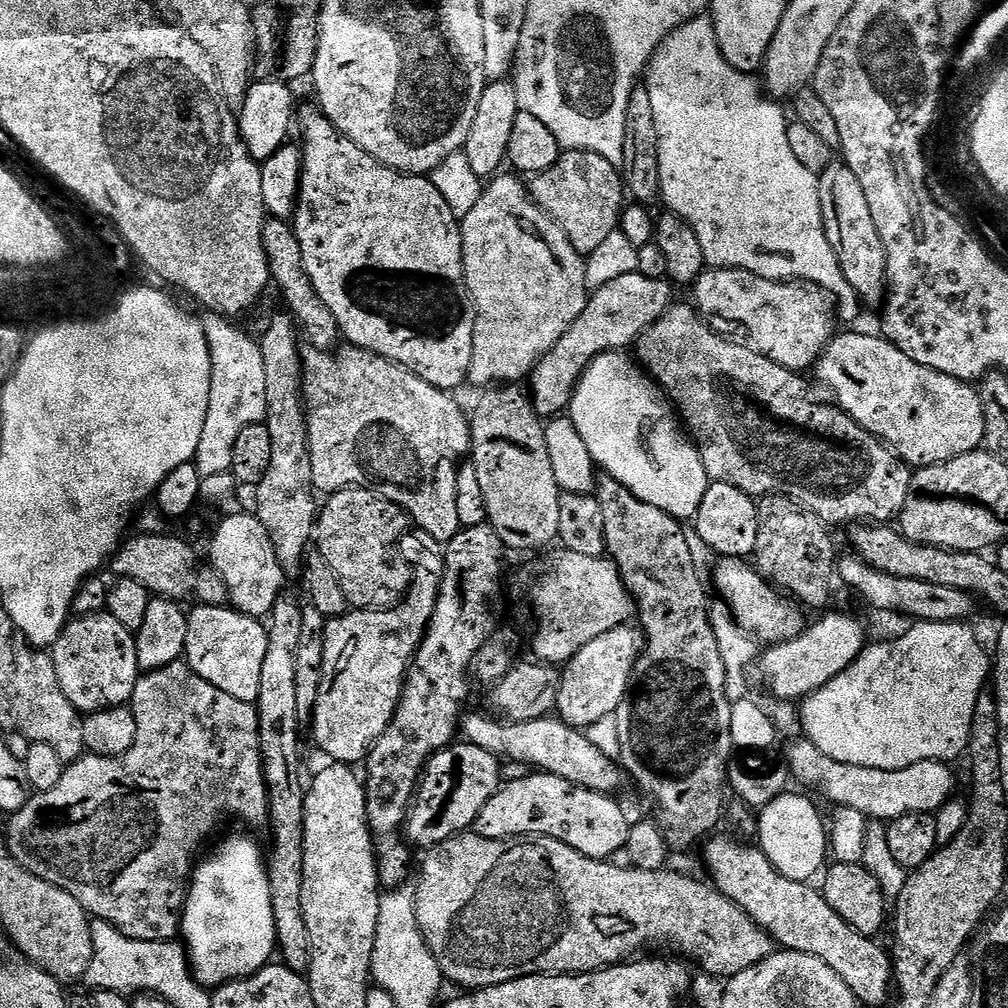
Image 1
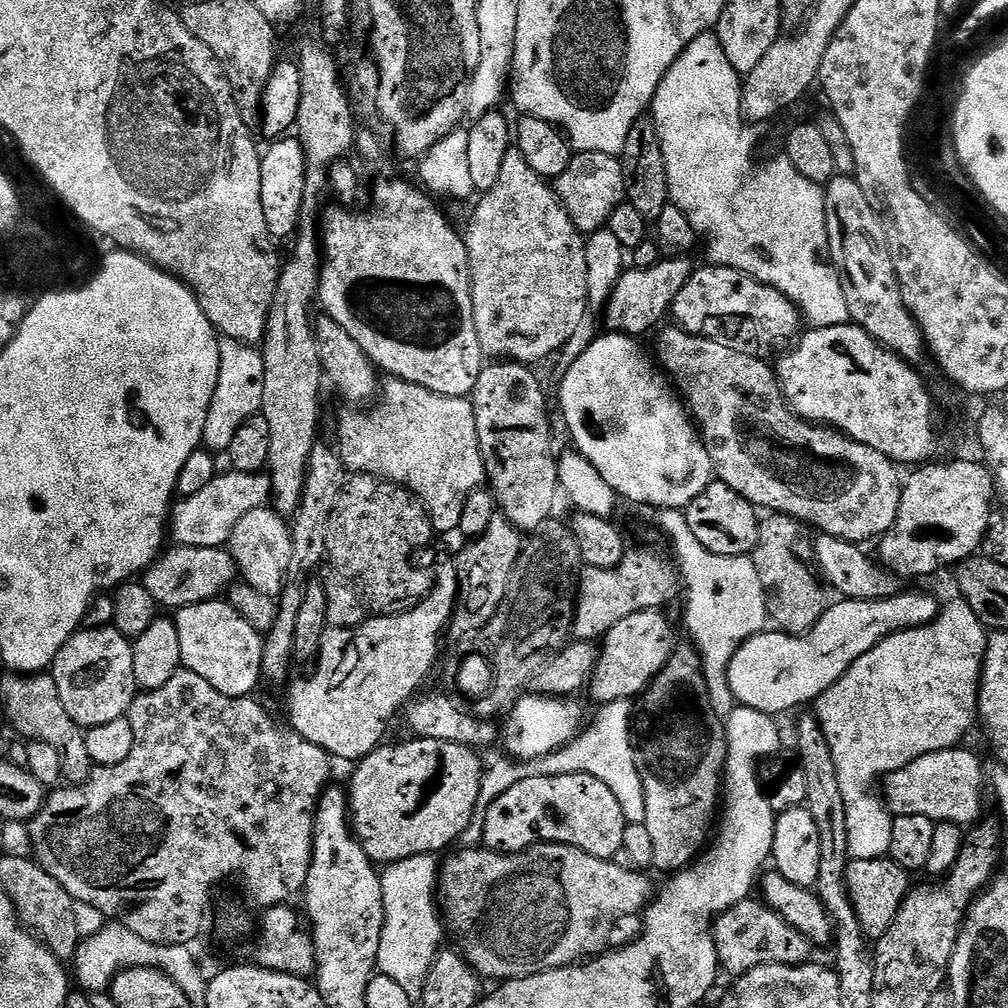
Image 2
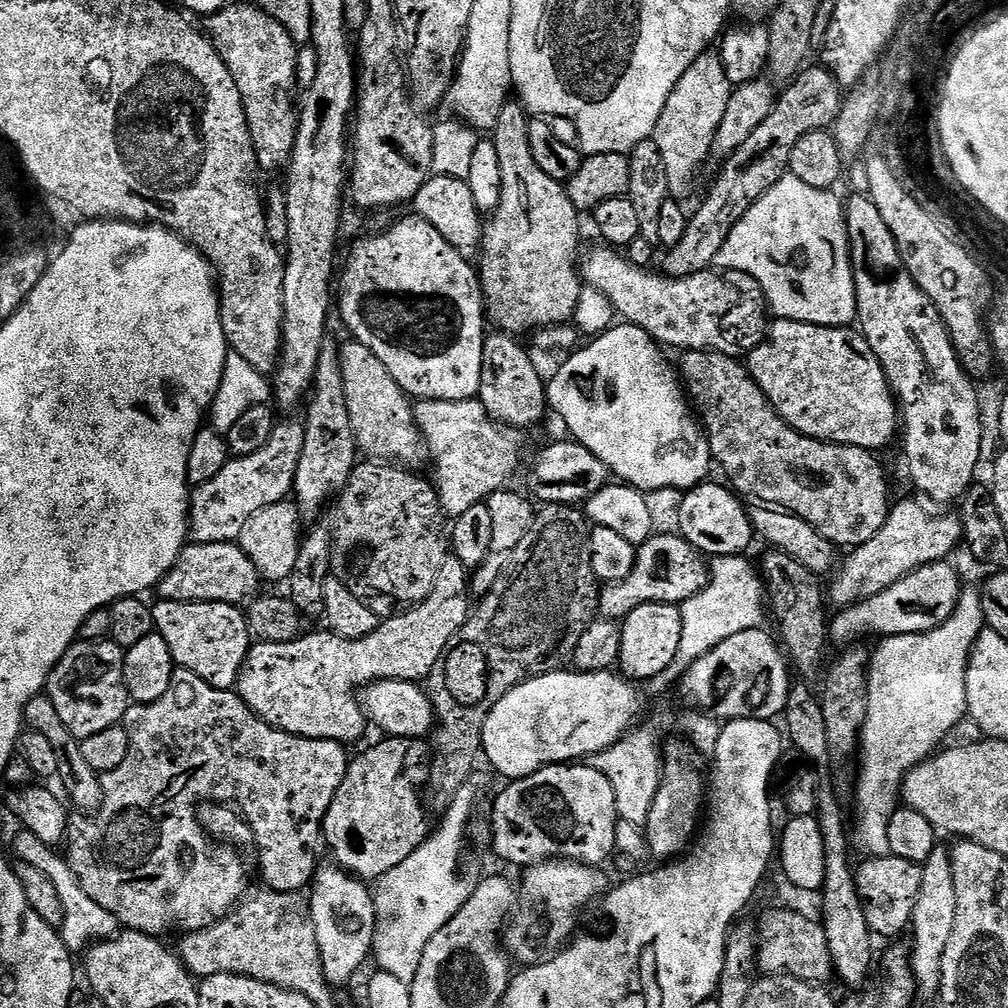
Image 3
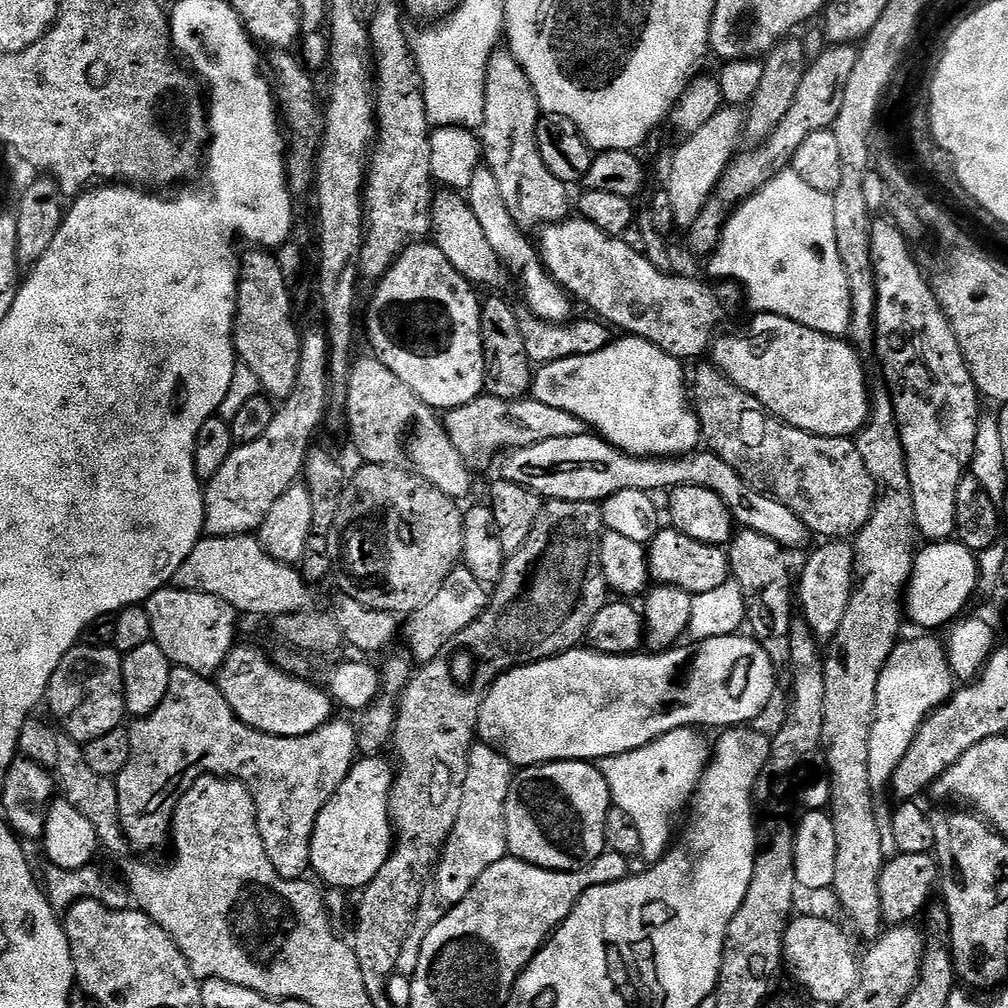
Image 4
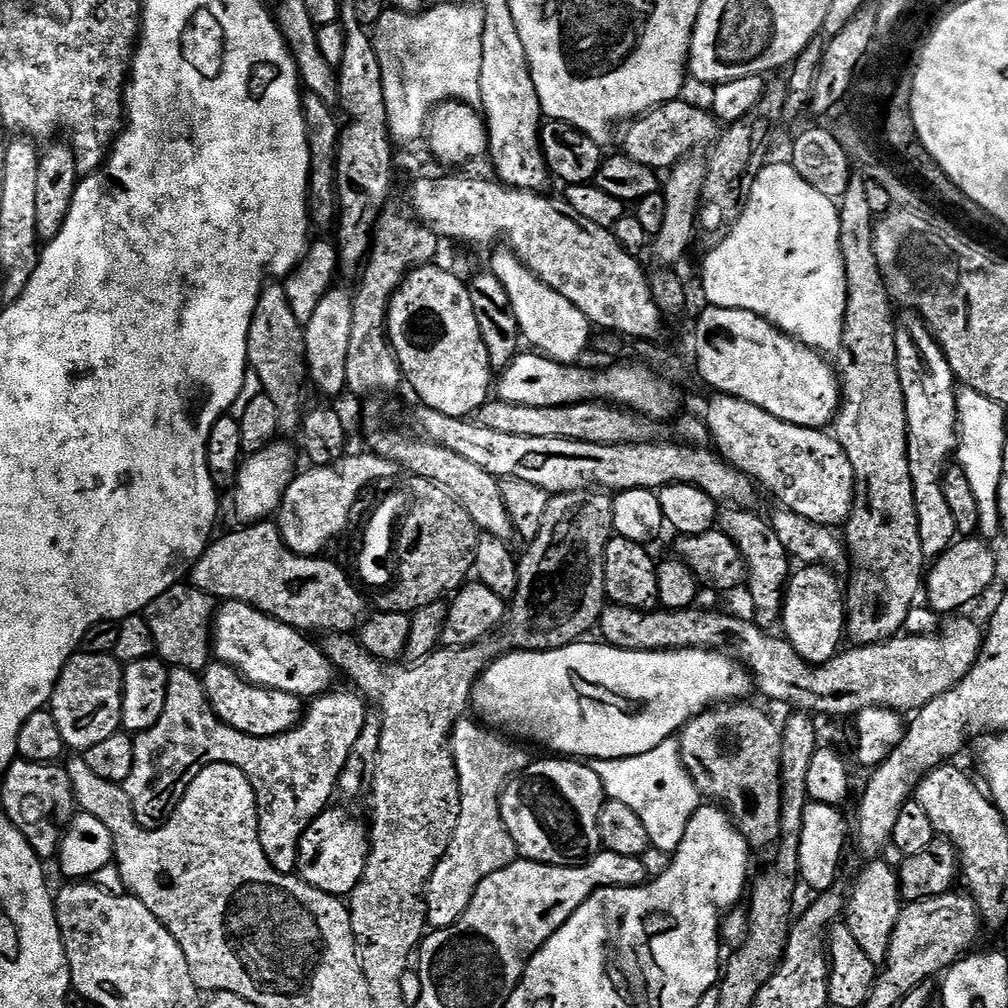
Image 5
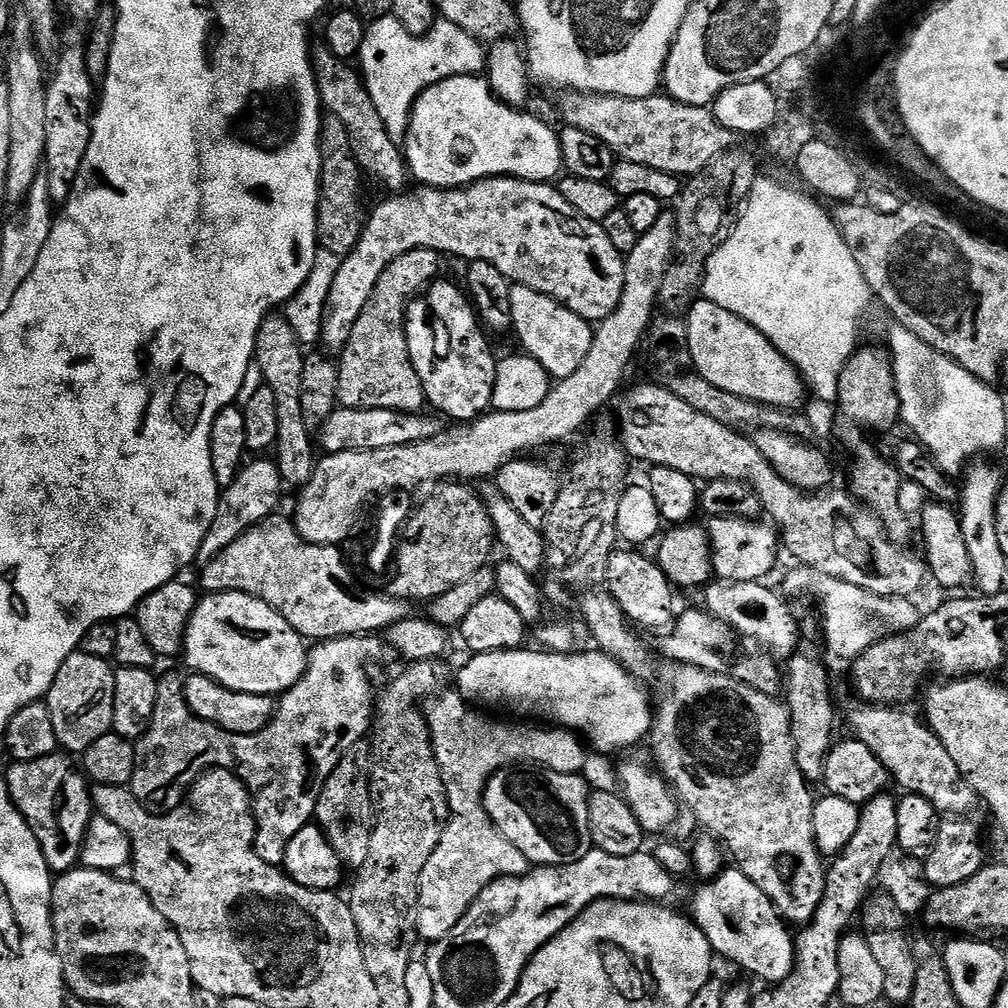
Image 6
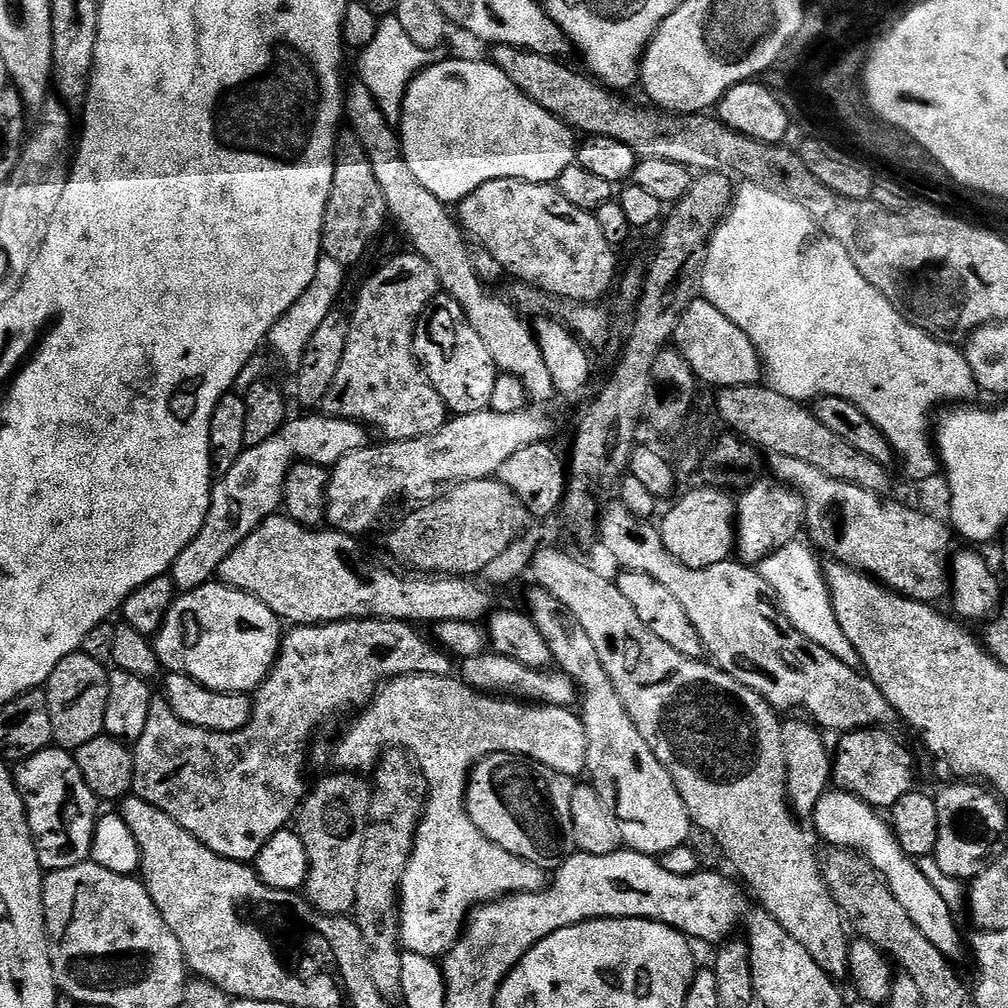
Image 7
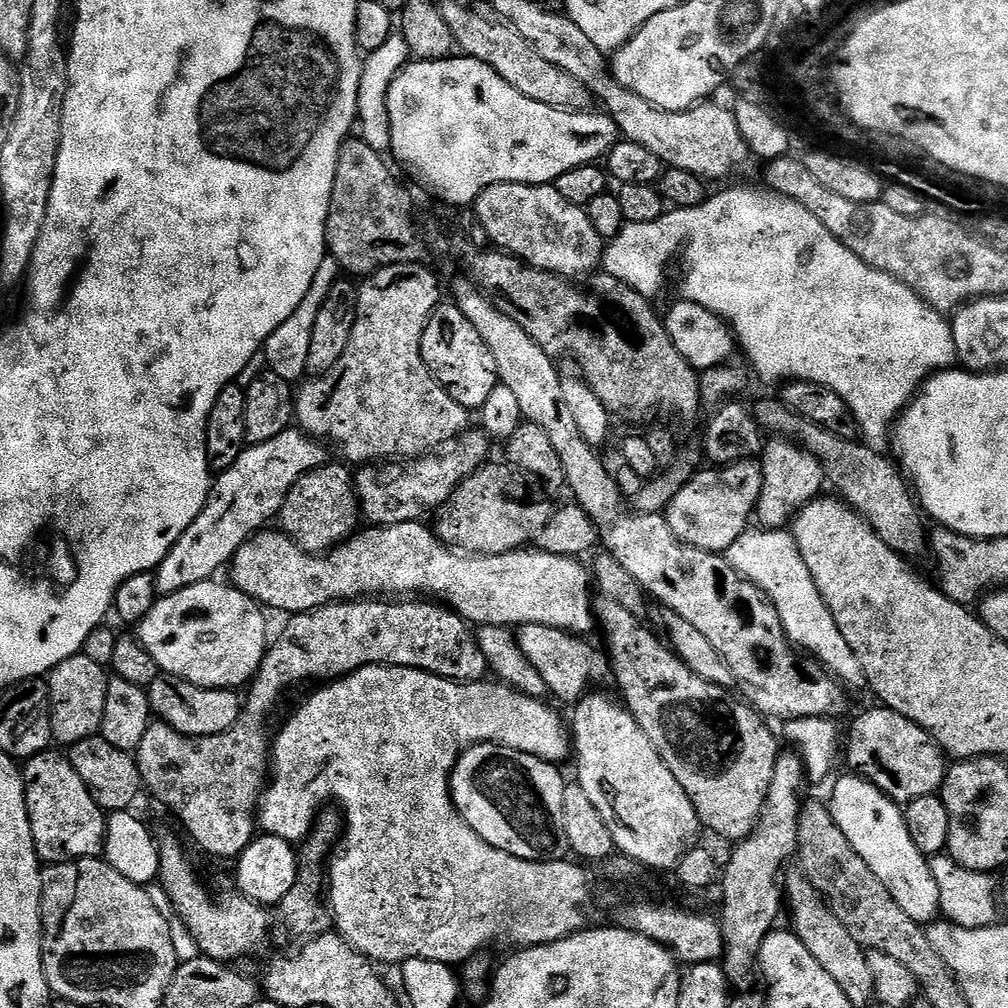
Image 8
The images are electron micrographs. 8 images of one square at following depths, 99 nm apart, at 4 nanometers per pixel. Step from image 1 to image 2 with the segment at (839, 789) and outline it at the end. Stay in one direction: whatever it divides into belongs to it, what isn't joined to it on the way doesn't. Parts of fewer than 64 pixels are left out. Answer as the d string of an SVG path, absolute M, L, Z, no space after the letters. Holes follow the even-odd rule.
M964 746L938 750L934 754L922 754L922 758L914 758L902 770L894 770L889 776L883 777L884 800L893 816L902 814L922 814L922 818L930 818L937 822L971 826L981 819L980 811L984 808L984 768L980 760L972 752L967 752Z

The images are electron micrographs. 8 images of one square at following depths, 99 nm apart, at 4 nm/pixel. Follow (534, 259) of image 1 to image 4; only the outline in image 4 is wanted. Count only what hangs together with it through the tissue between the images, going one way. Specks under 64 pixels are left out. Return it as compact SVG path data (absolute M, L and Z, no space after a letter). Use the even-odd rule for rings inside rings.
M493 52L484 87L484 121L478 130L478 136L484 143L483 163L490 166L494 178L498 178L502 198L506 198L506 206L516 225L524 230L536 230L541 226L569 219L570 216L569 185L554 178L554 174L546 170L542 154L538 154L536 127L541 115L538 98L511 52Z

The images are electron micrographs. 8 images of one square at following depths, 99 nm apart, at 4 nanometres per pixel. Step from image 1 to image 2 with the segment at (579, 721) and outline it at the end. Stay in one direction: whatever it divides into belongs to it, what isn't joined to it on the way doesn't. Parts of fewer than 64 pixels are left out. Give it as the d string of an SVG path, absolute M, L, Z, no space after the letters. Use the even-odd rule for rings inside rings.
M660 610L630 614L630 618L622 618L618 626L603 636L590 681L590 692L592 688L592 696L597 705L619 700L631 701L639 697L653 677L664 668L674 650L672 628L664 614Z

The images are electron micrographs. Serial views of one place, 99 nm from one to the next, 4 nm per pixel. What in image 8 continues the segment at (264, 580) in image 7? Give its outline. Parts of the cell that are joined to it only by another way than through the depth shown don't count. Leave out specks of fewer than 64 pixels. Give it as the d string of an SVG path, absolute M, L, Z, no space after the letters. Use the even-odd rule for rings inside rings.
M411 520L401 524L372 526L367 529L369 532L361 531L349 536L340 547L333 548L330 554L307 552L283 531L261 530L234 554L230 565L230 584L265 609L277 608L287 614L312 612L315 608L342 600L408 598L419 594L447 604L473 626L485 624L507 628L521 624L541 624L563 628L573 634L588 634L584 632L590 631L592 624L594 628L594 580L589 569L579 564L579 559L539 550L517 550L493 556L465 554L443 544L435 531L426 525L419 520Z

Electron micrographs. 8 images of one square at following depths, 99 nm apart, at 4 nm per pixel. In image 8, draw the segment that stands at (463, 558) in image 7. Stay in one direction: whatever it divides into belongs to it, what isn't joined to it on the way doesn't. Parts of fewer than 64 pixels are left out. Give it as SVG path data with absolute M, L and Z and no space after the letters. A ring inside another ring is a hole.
M507 462L501 464L485 463L476 469L471 476L464 481L452 493L446 503L440 505L435 513L436 524L434 531L443 544L450 548L457 549L465 554L478 556L493 556L494 554L506 554L523 549L535 541L536 535L546 526L554 513L553 506L544 500L532 500L528 493L529 477L520 469L512 467Z

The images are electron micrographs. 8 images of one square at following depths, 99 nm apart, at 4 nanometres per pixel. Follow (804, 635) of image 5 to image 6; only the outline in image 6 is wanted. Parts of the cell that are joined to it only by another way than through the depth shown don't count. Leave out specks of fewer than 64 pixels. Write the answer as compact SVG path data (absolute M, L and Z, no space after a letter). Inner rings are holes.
M797 654L791 657L787 664L786 707L790 718L790 734L794 742L794 758L798 762L798 770L802 770L809 782L820 782L824 779L824 763L834 743L832 727L836 724L836 712L832 709L832 698L828 694L828 674L812 656Z

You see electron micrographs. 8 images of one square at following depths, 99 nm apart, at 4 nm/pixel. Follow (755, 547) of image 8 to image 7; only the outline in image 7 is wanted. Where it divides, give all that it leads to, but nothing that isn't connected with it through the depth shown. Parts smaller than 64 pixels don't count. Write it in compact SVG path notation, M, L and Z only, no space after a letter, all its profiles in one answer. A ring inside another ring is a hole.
M800 540L788 543L781 550L761 560L758 571L764 581L769 582L776 594L777 605L783 615L799 630L804 637L810 638L816 645L829 650L842 662L857 667L857 652L850 646L849 639L842 633L834 614L832 599L829 596L828 584L825 582L823 565L814 556L815 551Z

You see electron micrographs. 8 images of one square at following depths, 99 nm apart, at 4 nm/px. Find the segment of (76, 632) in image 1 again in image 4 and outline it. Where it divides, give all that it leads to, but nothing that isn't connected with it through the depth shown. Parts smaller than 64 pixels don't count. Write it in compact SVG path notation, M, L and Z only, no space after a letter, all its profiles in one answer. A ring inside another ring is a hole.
M86 643L71 648L50 678L46 708L47 704L59 731L81 746L121 727L126 720L121 653L111 646L95 648Z

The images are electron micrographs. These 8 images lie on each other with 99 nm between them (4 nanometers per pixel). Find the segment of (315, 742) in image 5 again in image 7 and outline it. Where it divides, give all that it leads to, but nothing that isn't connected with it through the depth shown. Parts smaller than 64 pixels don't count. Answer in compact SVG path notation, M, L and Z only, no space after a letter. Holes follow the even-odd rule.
M339 620L333 624L302 624L288 631L283 633L280 655L268 679L254 693L252 716L242 730L211 732L190 726L174 714L167 700L156 698L150 706L150 718L146 718L146 731L132 748L135 796L174 818L198 842L224 844L222 854L227 860L255 861L262 846L293 823L306 795L304 751L319 724L351 704L356 710L363 709L377 688L393 676L452 676L454 672L453 657L406 620Z

